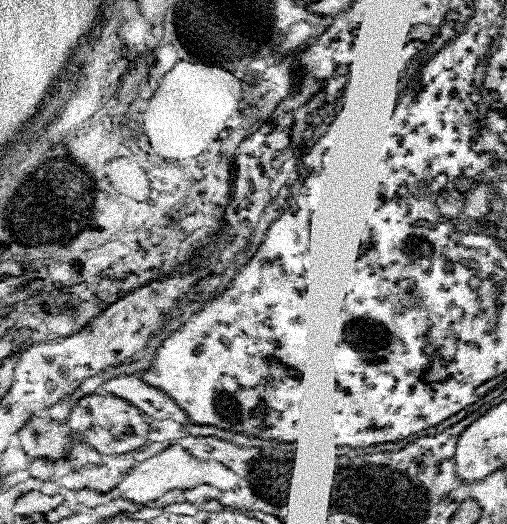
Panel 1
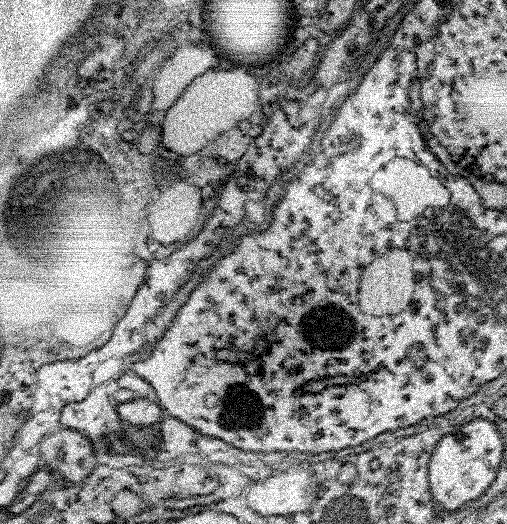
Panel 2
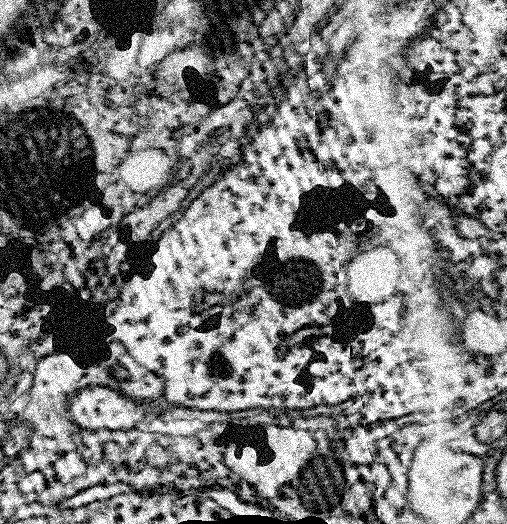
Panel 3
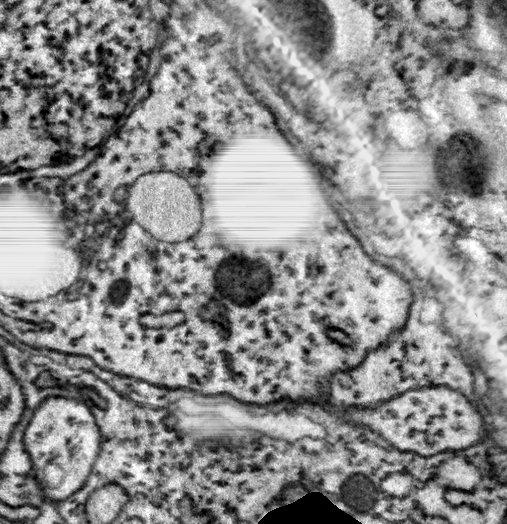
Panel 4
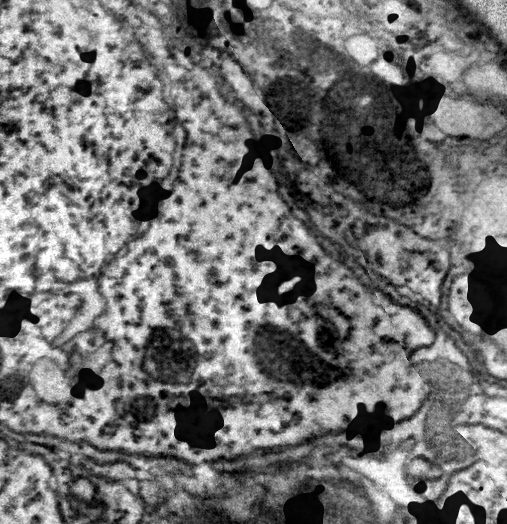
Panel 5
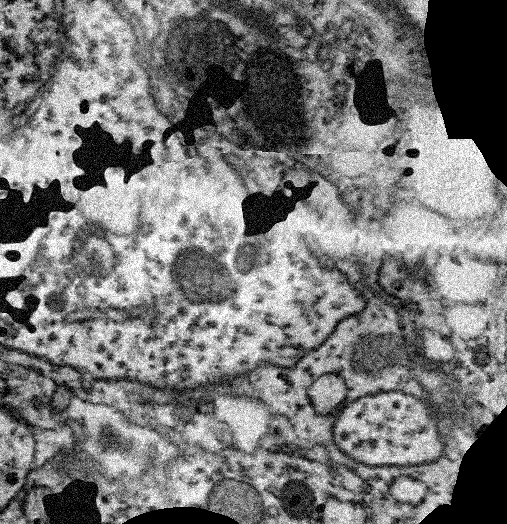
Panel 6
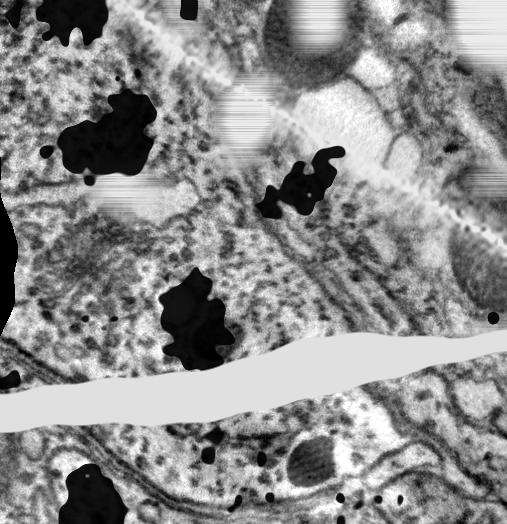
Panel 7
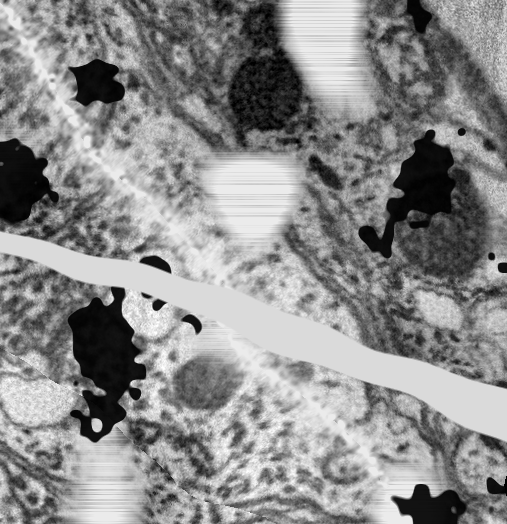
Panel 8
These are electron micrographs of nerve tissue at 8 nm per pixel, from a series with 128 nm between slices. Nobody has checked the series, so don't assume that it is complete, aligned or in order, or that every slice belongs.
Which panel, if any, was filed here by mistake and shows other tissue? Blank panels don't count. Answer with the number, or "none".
none

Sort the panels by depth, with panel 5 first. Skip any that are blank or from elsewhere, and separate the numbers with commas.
5, 6, 4, 8, 3, 2, 7, 1

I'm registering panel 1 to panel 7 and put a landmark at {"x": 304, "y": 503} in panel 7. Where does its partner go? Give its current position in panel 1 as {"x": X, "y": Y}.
{"x": 231, "y": 449}

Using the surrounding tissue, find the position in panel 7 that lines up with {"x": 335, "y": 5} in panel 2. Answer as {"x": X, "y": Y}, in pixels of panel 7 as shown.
{"x": 230, "y": 12}

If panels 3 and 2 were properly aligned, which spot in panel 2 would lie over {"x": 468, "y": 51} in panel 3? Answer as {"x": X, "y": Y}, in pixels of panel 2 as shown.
{"x": 482, "y": 32}

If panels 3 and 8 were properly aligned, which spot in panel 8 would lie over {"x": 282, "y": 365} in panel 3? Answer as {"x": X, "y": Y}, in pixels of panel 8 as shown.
{"x": 202, "y": 476}

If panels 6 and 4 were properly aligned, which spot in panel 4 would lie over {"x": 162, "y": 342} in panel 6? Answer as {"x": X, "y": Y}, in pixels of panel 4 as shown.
{"x": 220, "y": 341}

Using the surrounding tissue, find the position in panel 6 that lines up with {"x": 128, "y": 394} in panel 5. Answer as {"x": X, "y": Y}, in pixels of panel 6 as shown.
{"x": 46, "y": 291}

